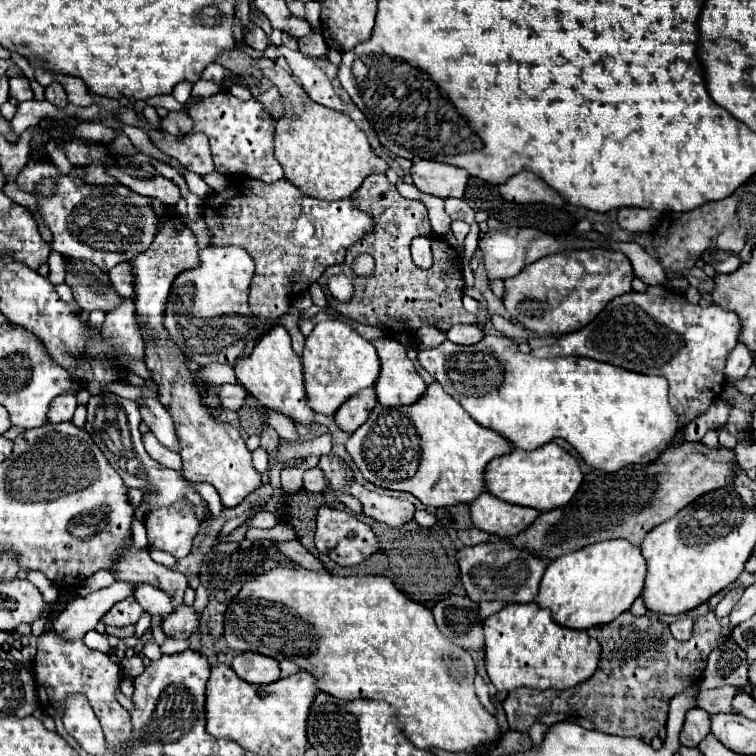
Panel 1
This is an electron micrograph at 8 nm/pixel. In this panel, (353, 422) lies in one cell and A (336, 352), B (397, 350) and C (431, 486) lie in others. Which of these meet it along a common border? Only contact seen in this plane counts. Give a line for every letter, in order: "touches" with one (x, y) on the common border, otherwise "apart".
A: touches (350, 397)
B: touches (375, 394)
C: touches (366, 419)

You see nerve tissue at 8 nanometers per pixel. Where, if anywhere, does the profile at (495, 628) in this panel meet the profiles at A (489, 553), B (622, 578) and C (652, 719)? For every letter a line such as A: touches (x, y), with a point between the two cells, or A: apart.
A: touches (507, 605)
B: touches (555, 621)
C: touches (575, 685)

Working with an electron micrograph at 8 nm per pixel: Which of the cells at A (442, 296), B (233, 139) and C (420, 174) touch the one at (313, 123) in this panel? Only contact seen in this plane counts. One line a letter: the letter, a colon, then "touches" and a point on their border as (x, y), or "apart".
A: touches (364, 180)
B: touches (273, 151)
C: apart

